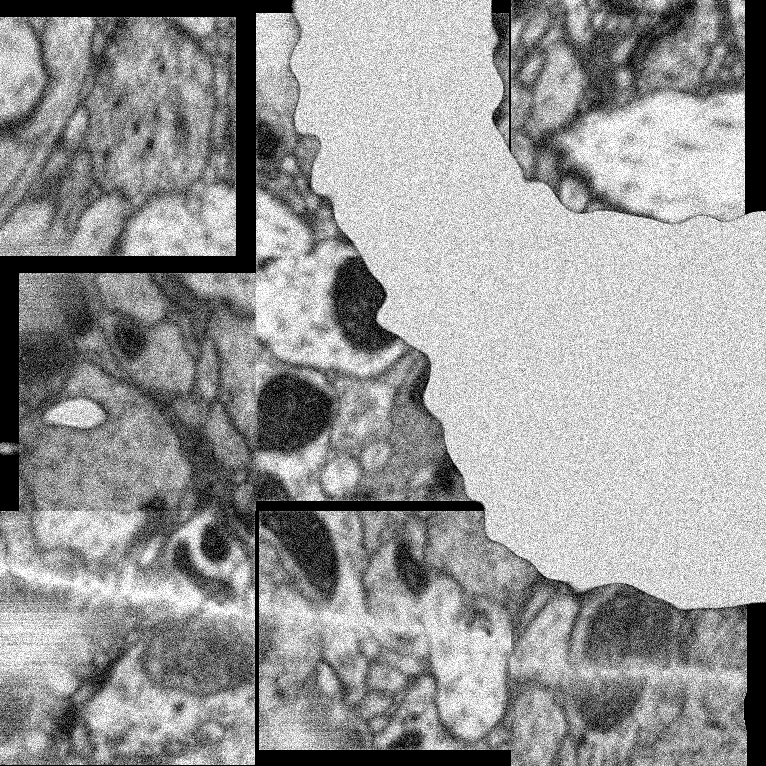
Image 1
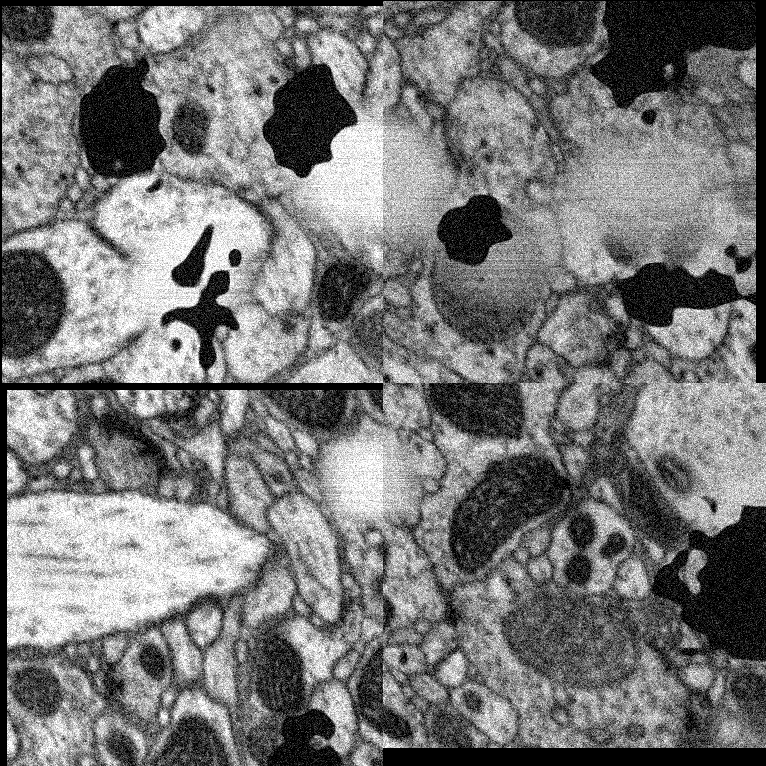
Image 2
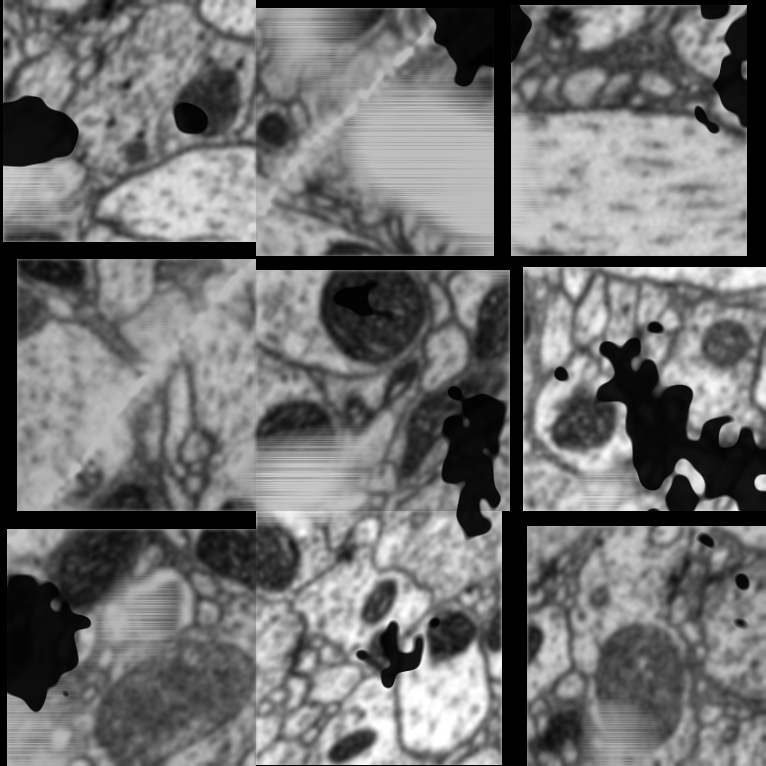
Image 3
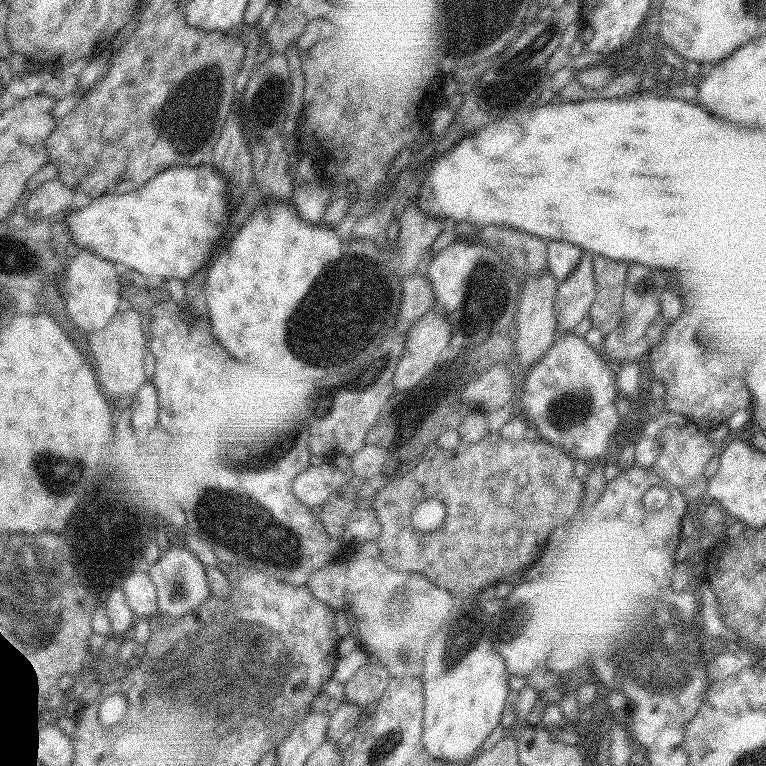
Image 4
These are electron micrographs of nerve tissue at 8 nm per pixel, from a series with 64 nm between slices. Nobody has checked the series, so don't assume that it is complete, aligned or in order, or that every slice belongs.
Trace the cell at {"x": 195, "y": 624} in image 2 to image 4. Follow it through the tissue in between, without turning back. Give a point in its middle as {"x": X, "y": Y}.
{"x": 561, "y": 256}

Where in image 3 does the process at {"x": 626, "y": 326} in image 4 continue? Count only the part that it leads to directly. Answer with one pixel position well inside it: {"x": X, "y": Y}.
{"x": 650, "y": 301}

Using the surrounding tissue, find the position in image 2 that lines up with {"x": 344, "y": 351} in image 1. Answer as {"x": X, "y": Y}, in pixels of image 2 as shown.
{"x": 43, "y": 354}

